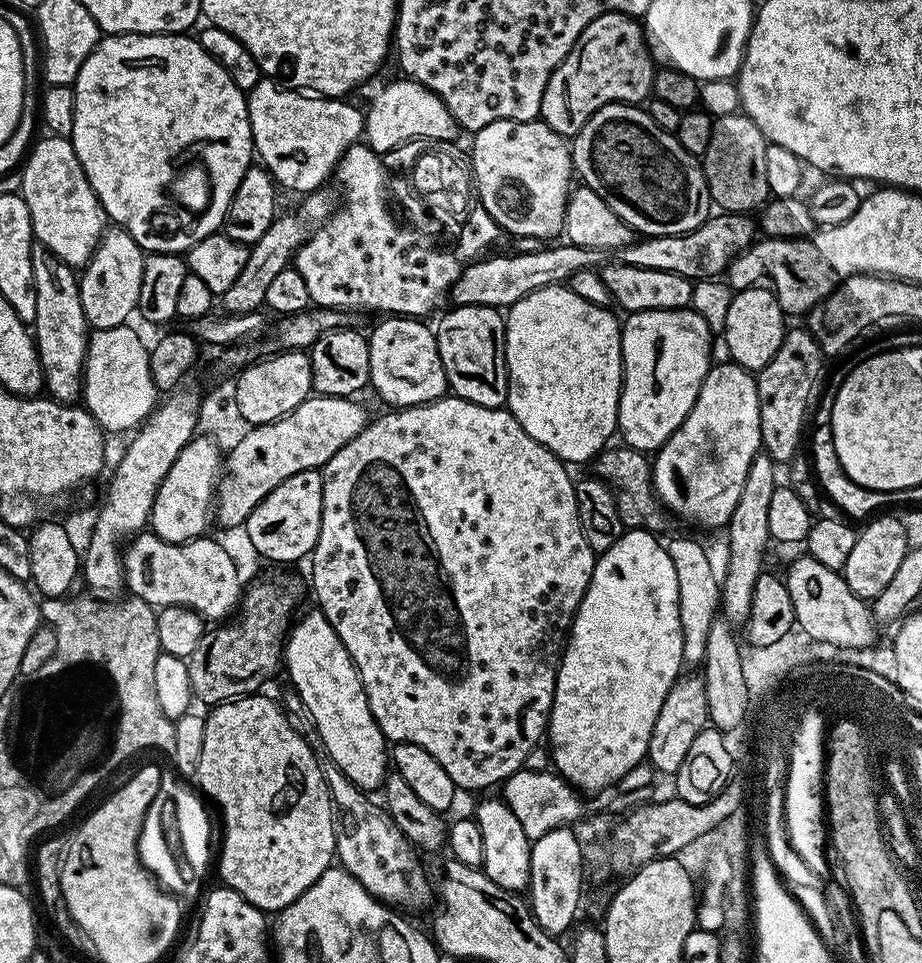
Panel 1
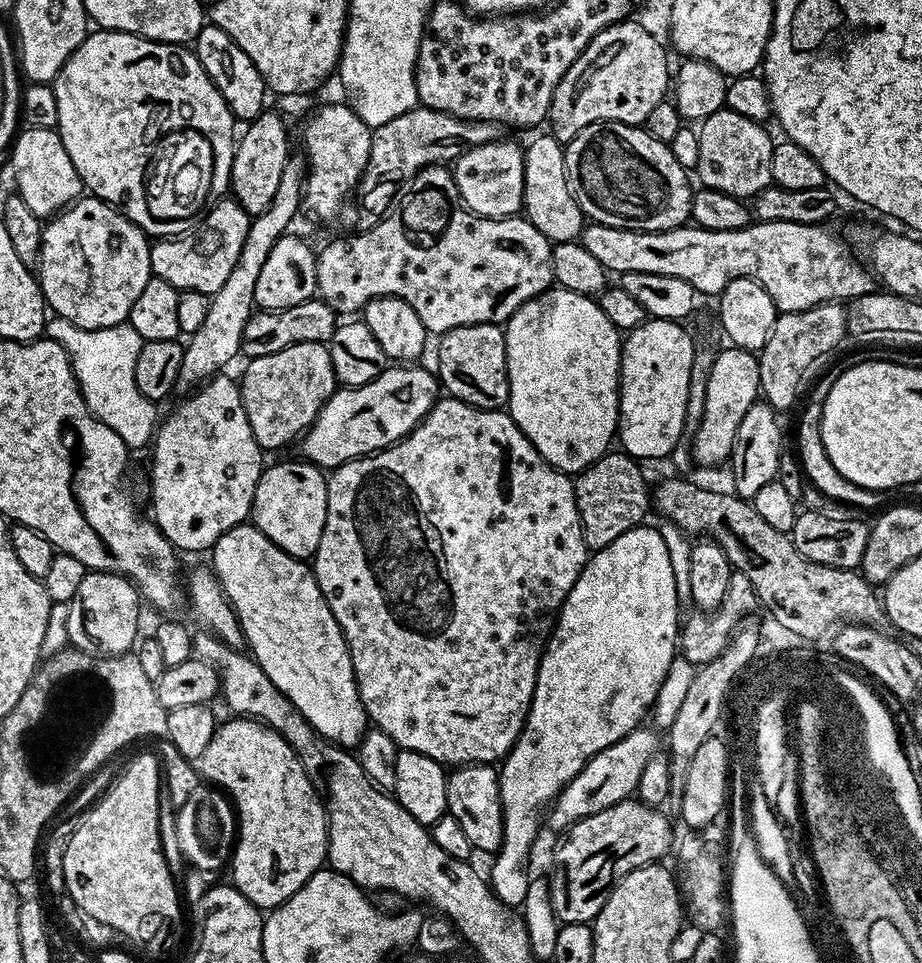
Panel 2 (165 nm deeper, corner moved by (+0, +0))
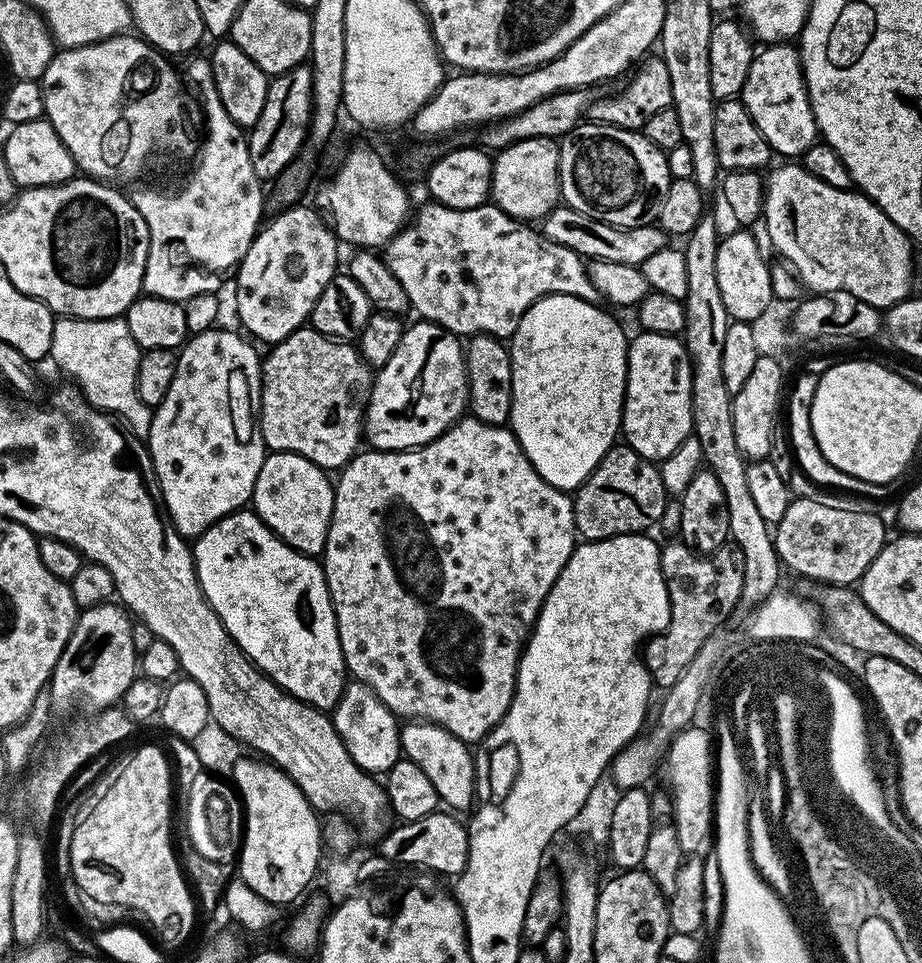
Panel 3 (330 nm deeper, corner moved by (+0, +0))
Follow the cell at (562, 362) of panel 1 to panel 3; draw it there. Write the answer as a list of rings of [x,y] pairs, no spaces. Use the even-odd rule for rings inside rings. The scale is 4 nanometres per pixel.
[[[543,296],[540,300],[536,300],[526,310],[526,314],[522,314],[522,318],[518,322],[518,326],[514,330],[514,334],[510,338],[510,355],[512,358],[512,418],[510,427],[516,441],[520,443],[520,448],[526,454],[526,458],[530,458],[530,462],[534,466],[534,470],[538,470],[538,474],[546,482],[550,482],[550,486],[562,488],[565,490],[575,490],[580,487],[580,483],[589,476],[598,466],[598,462],[613,444],[617,443],[618,437],[622,432],[622,421],[624,418],[624,391],[626,390],[626,382],[628,381],[628,345],[629,337],[624,337],[624,332],[620,329],[620,324],[608,312],[600,309],[599,303],[583,300],[582,298],[574,298],[573,296]]]

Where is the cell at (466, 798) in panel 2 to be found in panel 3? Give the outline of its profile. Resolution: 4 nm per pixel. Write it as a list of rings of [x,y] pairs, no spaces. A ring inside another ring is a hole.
[[[427,722],[405,723],[400,729],[400,751],[407,760],[414,762],[414,766],[420,767],[425,772],[426,778],[430,778],[430,782],[434,785],[434,790],[438,790],[438,798],[445,809],[451,810],[456,814],[464,814],[475,805],[476,761],[474,752],[464,741],[454,738],[454,734],[450,734],[450,730]]]

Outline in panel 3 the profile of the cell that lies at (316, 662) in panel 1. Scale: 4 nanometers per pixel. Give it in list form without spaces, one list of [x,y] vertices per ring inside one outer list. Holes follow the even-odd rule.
[[[241,510],[232,512],[226,518],[222,518],[214,526],[210,526],[202,535],[195,537],[194,543],[191,545],[192,561],[196,564],[196,577],[200,583],[200,589],[204,592],[208,604],[216,611],[220,621],[226,626],[226,630],[234,638],[236,645],[241,648],[252,659],[252,663],[269,676],[278,687],[284,689],[294,698],[298,698],[302,702],[306,702],[310,706],[321,710],[331,710],[335,708],[336,703],[340,700],[340,696],[344,693],[344,685],[346,683],[346,669],[344,666],[344,655],[342,654],[342,646],[338,638],[338,626],[336,625],[336,615],[334,614],[334,606],[330,598],[330,590],[328,583],[324,577],[324,570],[319,559],[304,555],[303,552],[296,552],[293,548],[281,540],[275,532],[271,532],[264,521],[256,515],[252,510]]]

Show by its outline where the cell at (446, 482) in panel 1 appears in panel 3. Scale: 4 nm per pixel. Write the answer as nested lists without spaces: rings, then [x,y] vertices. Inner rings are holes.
[[[471,414],[457,420],[441,436],[420,448],[402,452],[367,451],[353,456],[339,473],[340,481],[335,481],[334,510],[322,553],[322,567],[334,606],[345,669],[353,681],[370,685],[397,718],[437,724],[450,730],[454,738],[469,746],[475,745],[491,728],[498,726],[506,714],[514,698],[520,653],[528,643],[554,582],[558,582],[558,574],[562,574],[562,566],[566,566],[578,543],[573,497],[565,489],[550,486],[550,482],[541,478],[530,458],[526,458],[521,450],[511,427],[487,424]]]

